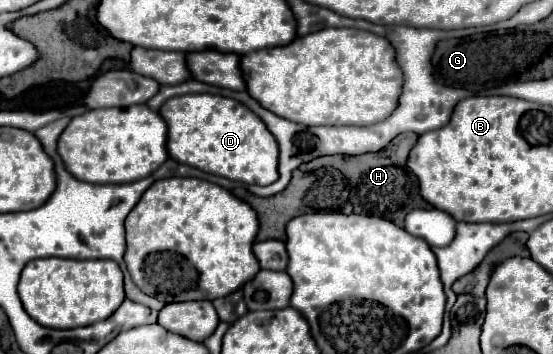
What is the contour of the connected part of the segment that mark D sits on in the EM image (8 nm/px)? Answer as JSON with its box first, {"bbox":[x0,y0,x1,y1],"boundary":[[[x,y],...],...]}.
{"bbox":[159,94,279,186],"boundary":[[[185,94],[167,100],[159,114],[169,128],[167,152],[173,160],[245,184],[267,186],[279,178],[277,142],[265,124],[243,104],[215,94]]]}

